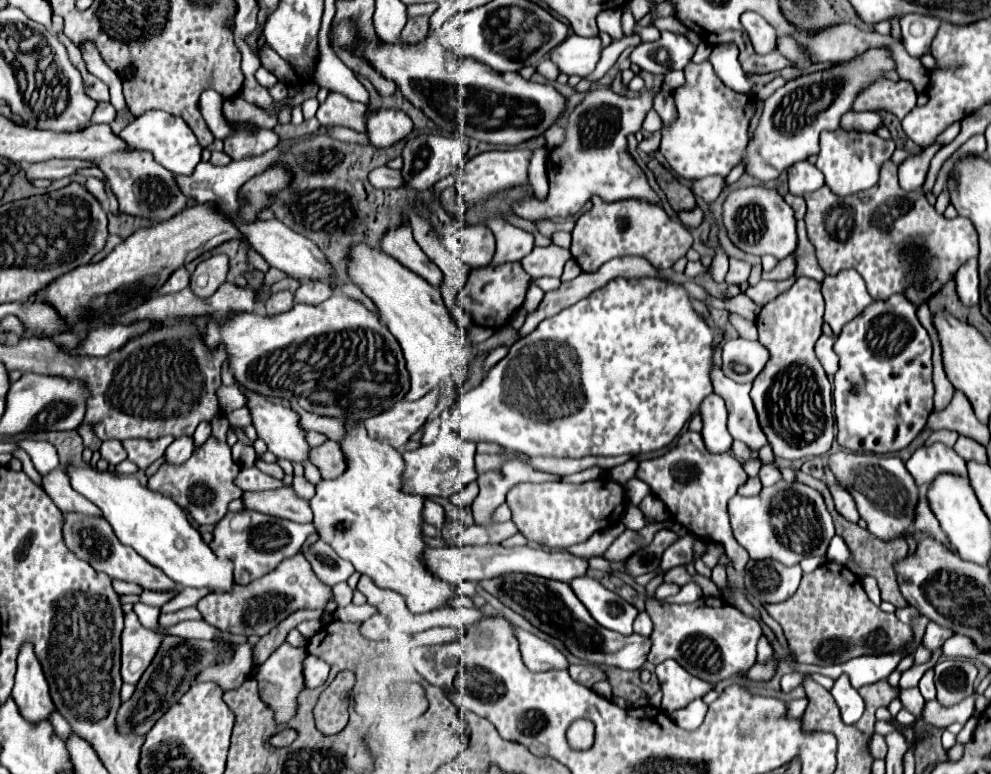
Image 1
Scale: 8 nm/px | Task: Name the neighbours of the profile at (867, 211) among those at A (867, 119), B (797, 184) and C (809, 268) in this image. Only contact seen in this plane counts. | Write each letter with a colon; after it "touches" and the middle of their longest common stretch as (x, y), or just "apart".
A: apart
B: touches (814, 191)
C: touches (814, 248)

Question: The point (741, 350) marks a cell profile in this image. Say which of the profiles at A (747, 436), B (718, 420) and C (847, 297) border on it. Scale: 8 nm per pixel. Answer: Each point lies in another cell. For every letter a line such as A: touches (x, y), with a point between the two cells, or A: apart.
A: touches (733, 379)
B: apart
C: apart

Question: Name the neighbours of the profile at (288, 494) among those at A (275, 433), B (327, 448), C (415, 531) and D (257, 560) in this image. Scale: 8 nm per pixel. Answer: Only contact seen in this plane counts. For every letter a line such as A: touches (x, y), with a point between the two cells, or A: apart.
A: apart
B: apart
C: touches (311, 511)
D: touches (277, 517)

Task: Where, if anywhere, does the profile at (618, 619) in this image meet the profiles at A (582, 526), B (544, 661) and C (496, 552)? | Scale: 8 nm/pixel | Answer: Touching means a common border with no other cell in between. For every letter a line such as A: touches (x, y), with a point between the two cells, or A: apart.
A: apart
B: apart
C: touches (577, 577)

